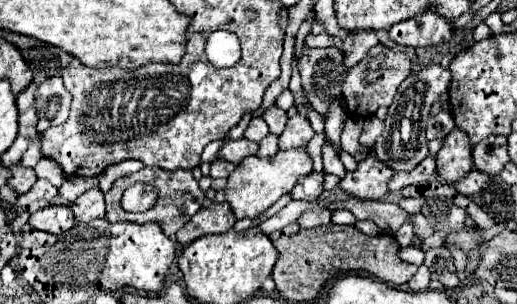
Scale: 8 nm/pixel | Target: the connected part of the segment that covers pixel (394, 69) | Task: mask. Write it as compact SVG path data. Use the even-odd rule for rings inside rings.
M382 44L374 46L368 56L364 56L354 68L348 70L346 84L342 84L344 94L344 106L350 118L368 118L376 114L380 106L390 106L392 98L398 90L398 86L406 80L410 74L410 60L404 52L394 52Z

